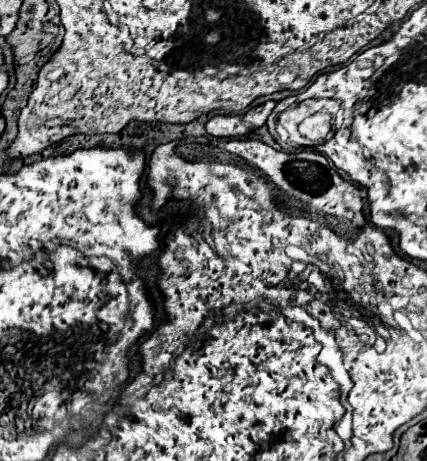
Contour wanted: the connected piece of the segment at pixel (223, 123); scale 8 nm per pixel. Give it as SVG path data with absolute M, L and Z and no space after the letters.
M264 102L260 106L250 108L246 114L230 114L230 116L214 116L206 122L206 132L214 138L236 138L246 136L252 130L260 128L270 112L274 110L276 102Z

